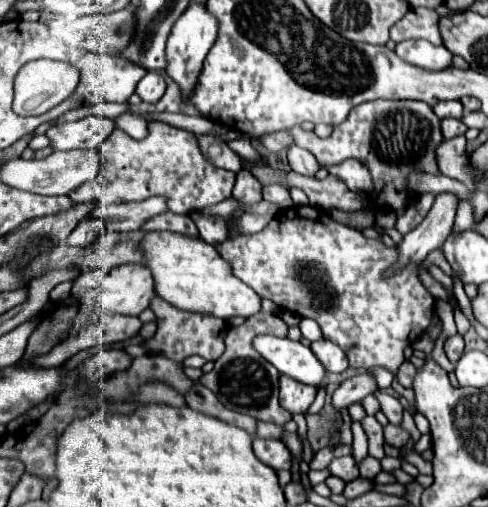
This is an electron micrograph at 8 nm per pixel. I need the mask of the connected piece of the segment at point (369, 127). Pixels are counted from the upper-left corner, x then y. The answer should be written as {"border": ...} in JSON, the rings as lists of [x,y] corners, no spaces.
{"border":[[[375,99],[357,105],[343,125],[337,125],[327,139],[319,139],[313,131],[305,131],[299,125],[289,129],[299,147],[309,149],[321,165],[335,165],[345,159],[361,161],[373,179],[369,199],[375,207],[389,205],[393,211],[403,211],[411,205],[417,193],[409,187],[411,173],[439,173],[437,147],[443,143],[443,133],[437,115],[423,101],[383,101]]]}

